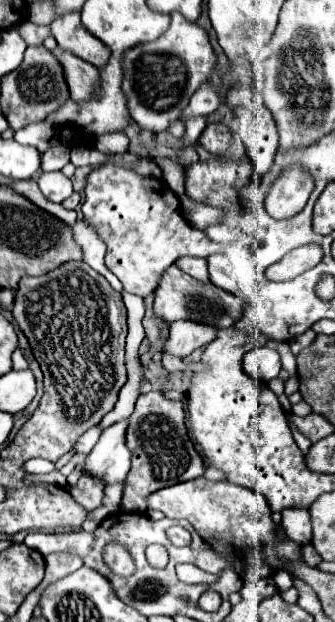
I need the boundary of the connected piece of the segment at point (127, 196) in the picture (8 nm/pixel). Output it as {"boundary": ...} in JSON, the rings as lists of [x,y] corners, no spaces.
{"boundary":[[[104,164],[90,172],[84,192],[82,214],[108,246],[106,266],[118,276],[126,292],[144,298],[156,290],[164,268],[178,258],[224,252],[222,244],[212,242],[202,230],[184,220],[180,200],[158,178],[144,178],[128,168]]]}

